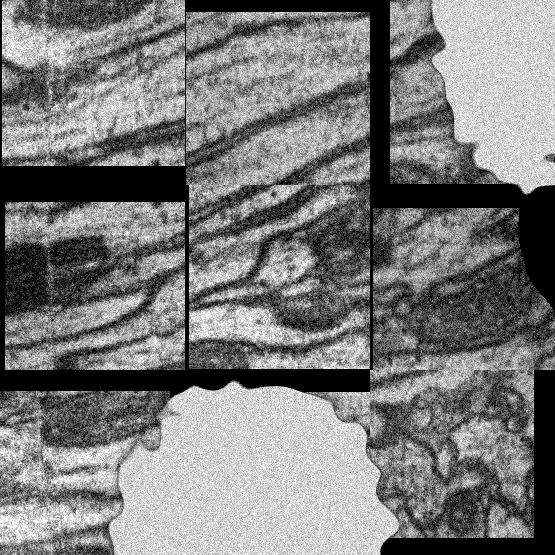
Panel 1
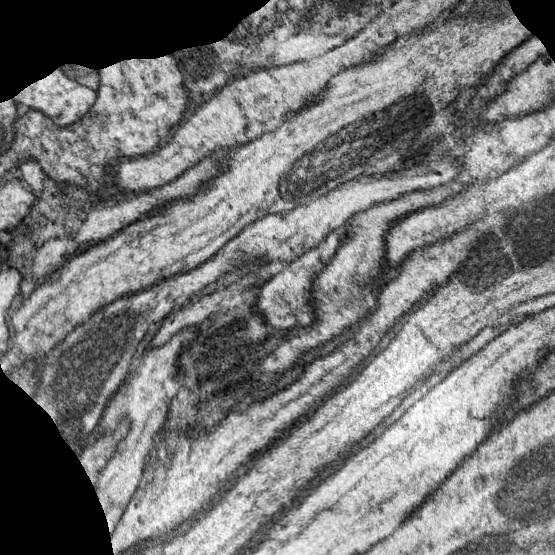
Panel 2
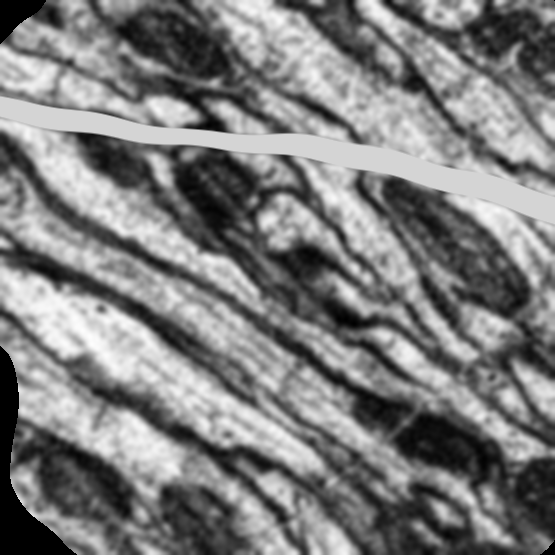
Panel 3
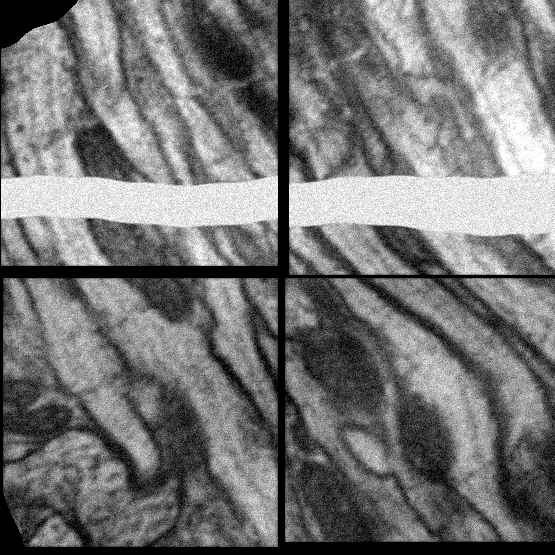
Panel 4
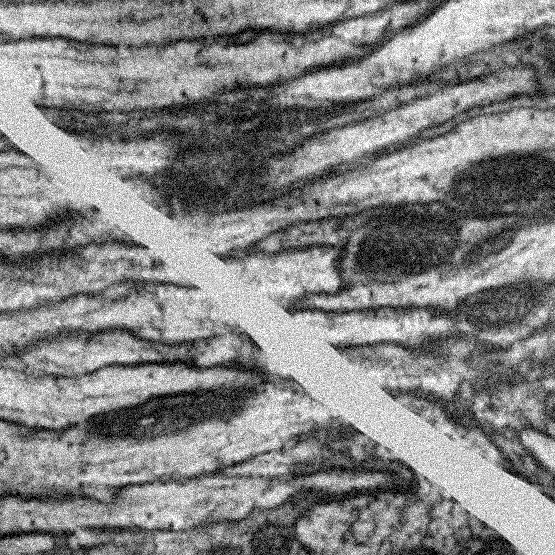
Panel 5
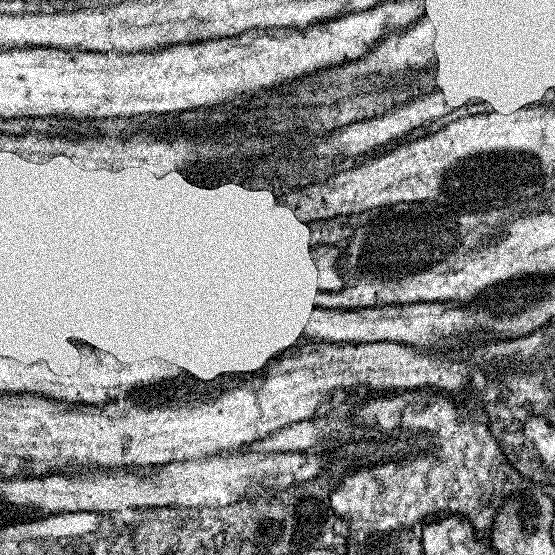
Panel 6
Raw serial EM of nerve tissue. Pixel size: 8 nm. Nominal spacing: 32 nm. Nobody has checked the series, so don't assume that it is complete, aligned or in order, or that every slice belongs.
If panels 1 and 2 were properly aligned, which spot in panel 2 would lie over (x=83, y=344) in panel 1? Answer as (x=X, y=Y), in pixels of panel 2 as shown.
(x=437, y=191)

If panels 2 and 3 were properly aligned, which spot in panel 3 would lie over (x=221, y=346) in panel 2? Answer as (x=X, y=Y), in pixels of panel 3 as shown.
(x=215, y=180)

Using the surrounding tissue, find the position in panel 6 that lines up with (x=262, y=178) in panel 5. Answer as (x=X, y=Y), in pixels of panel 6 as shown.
(x=273, y=176)

